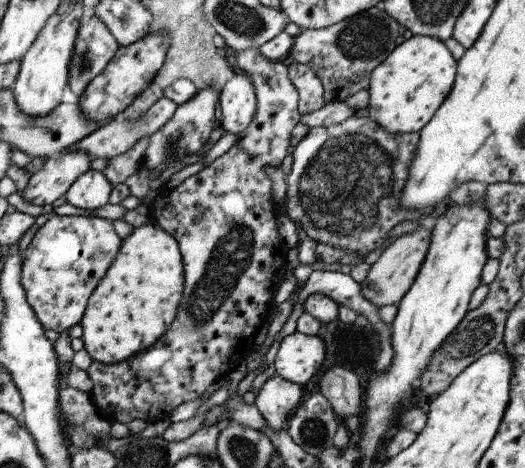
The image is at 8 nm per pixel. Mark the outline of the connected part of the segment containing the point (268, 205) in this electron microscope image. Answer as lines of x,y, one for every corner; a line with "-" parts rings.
257,48
237,51
236,57
237,66
249,74
257,90
257,112
252,124
223,156
185,178
177,188
163,187
149,205
152,222
177,240
182,257
183,298
175,320
157,342
137,355
115,364
94,361
86,371
92,381
89,392
95,408
111,424
127,425
135,419
146,423
162,421
179,405
197,399
211,384
229,375
235,364
255,348
255,340
273,303
273,292
292,262
293,252
278,232
278,207
271,193
273,178
269,177
269,170
279,168
288,156
291,132
300,122
299,96
289,79
288,68
282,63
267,60

